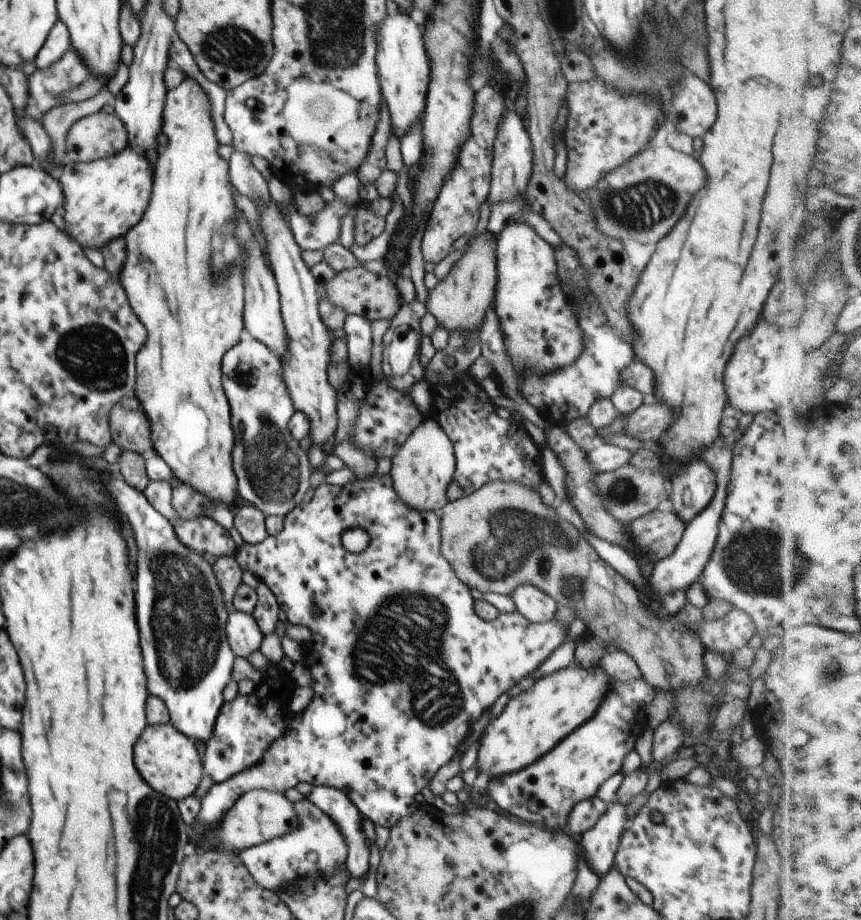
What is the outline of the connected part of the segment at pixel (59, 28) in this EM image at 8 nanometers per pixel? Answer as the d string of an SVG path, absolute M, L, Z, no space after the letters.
M58 20L58 22L54 24L54 28L50 30L44 46L39 50L35 58L37 68L41 71L49 69L50 65L60 61L71 48L71 38L68 27L61 20Z

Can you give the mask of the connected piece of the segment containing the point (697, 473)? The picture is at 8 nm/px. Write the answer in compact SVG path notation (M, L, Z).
M706 461L675 463L668 487L673 512L686 526L714 498L717 474Z

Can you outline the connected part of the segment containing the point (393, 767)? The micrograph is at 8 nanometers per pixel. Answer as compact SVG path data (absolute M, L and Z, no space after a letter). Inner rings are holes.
M376 472L370 478L364 480L354 479L344 486L334 486L330 483L322 483L319 486L308 504L300 503L293 508L285 517L285 523L280 534L268 535L259 543L243 543L234 554L240 568L248 570L254 574L258 580L262 581L274 593L278 606L282 612L282 617L292 624L310 629L312 638L310 642L301 644L300 652L303 659L308 664L311 674L310 687L313 696L309 704L299 713L294 714L289 722L285 733L277 738L269 749L262 755L261 761L241 773L235 774L228 780L215 783L202 799L202 806L199 815L195 819L199 828L199 844L193 847L189 845L189 851L205 853L211 848L211 843L207 840L207 832L215 829L222 820L226 811L234 806L234 803L251 790L267 790L284 793L288 788L295 788L298 782L308 782L314 787L325 786L345 792L346 796L354 803L360 811L362 818L369 818L374 824L392 828L400 822L401 818L410 816L418 807L414 801L414 796L422 792L430 779L440 768L448 764L459 754L459 747L469 738L471 726L490 709L494 702L512 688L520 680L532 677L532 674L565 640L566 629L555 618L545 623L533 623L524 618L518 611L511 613L500 613L492 621L482 620L476 613L474 600L470 593L469 586L466 586L459 576L453 571L450 563L441 553L441 518L439 512L419 511L406 506L405 502L394 490L390 475L379 476ZM350 527L363 527L369 534L370 544L364 552L352 554L348 552L342 544L343 532ZM314 608L321 612L318 617L314 616ZM446 640L452 642L452 648L446 646Z

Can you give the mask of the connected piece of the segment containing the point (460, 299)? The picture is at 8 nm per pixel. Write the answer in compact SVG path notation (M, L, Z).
M490 232L478 236L470 241L468 251L451 268L451 271L433 290L429 290L428 301L426 304L427 312L437 318L441 326L450 331L478 331L480 332L487 310L493 304L495 286L497 283L495 246L490 238L494 236Z

